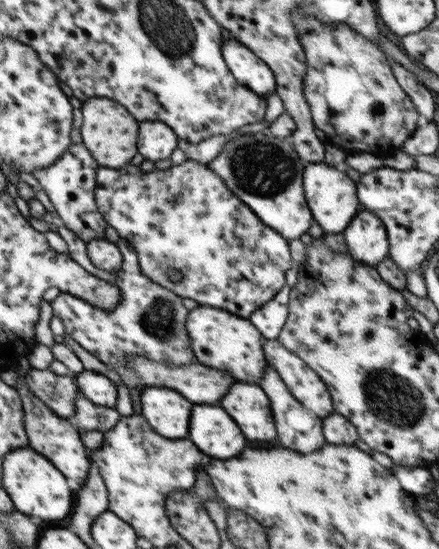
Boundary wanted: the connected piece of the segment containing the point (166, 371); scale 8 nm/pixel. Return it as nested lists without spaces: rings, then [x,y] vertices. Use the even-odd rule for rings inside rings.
[[[126,355],[126,362],[128,363],[128,368],[135,369],[134,373],[141,377],[140,382],[143,381],[143,386],[147,387],[149,385],[149,387],[175,389],[183,397],[187,397],[191,403],[209,403],[209,405],[213,405],[229,391],[229,385],[235,383],[229,373],[211,369],[207,365],[201,365],[201,363],[185,365],[185,367],[165,367],[165,365],[153,363],[149,359],[139,359],[138,355]],[[127,359],[131,359],[131,363]]]

